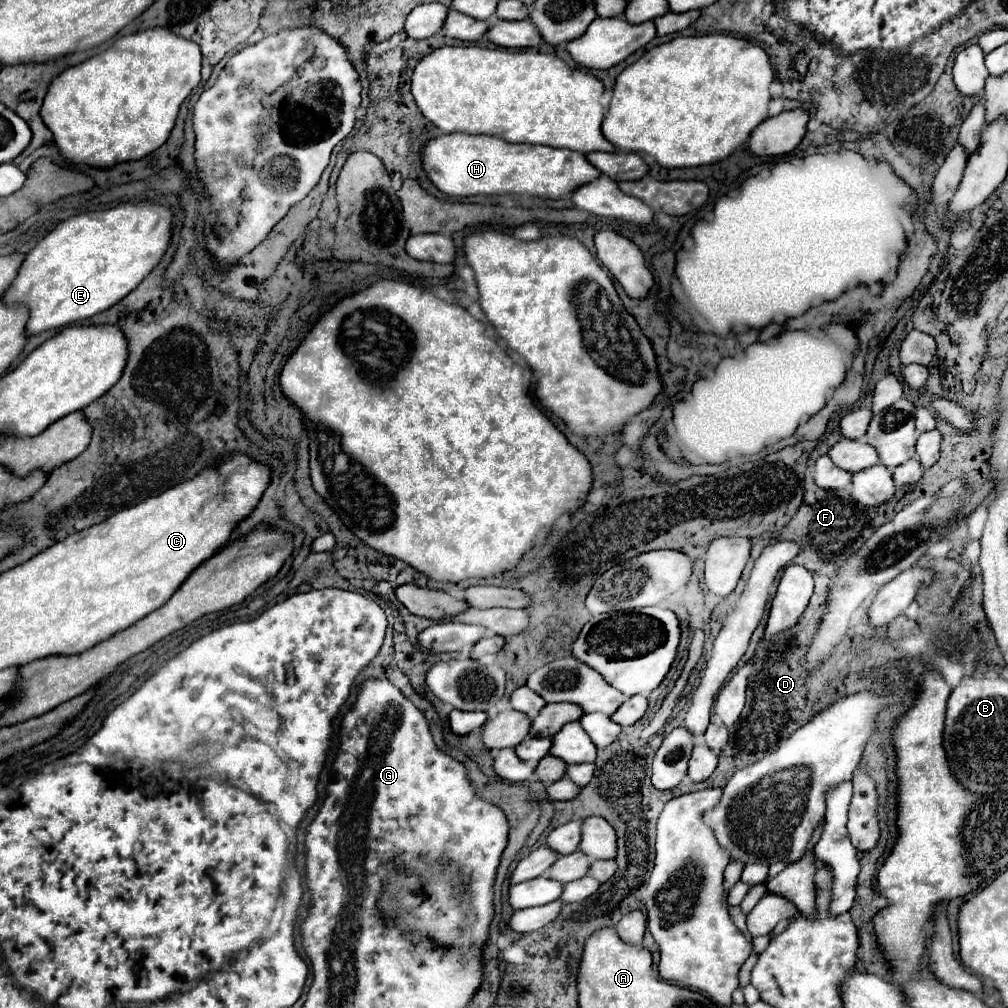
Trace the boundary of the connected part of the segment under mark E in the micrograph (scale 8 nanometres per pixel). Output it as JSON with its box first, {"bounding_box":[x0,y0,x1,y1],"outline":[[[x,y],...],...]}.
{"bounding_box":[4,201,172,335],"outline":[[[152,201],[120,203],[102,211],[78,213],[58,223],[42,241],[38,241],[38,245],[26,255],[26,263],[18,271],[14,283],[8,287],[8,293],[4,293],[4,299],[6,303],[24,303],[30,307],[30,321],[26,325],[30,335],[90,319],[92,315],[102,313],[114,303],[122,301],[152,273],[152,269],[162,261],[166,249],[170,247],[172,221],[172,211],[166,205]]]}

